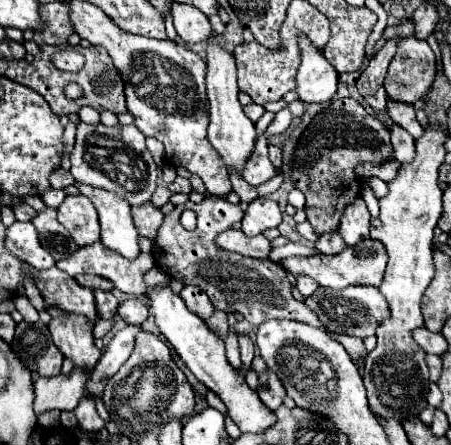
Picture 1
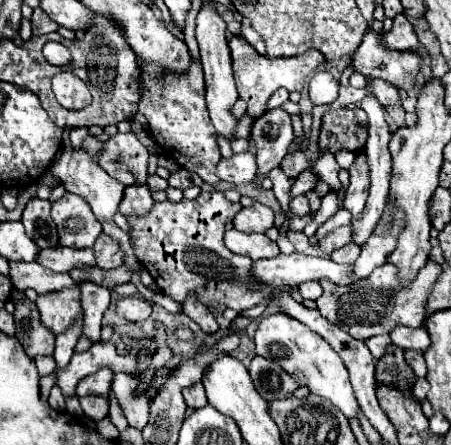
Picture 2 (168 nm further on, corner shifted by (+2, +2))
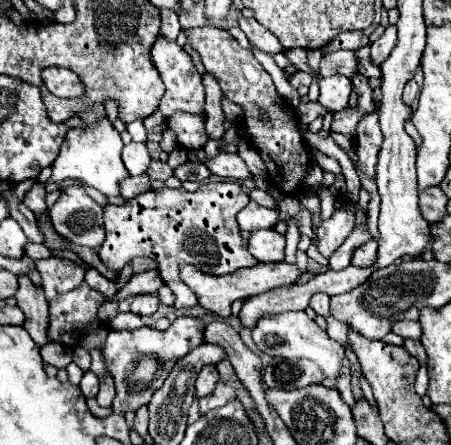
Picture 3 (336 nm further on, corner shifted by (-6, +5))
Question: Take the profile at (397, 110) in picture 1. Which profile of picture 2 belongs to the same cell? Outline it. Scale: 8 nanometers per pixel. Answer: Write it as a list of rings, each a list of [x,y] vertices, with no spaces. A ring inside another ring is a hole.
[[[366,77],[366,79],[368,87],[382,106],[402,106],[402,98],[394,86],[379,78]]]

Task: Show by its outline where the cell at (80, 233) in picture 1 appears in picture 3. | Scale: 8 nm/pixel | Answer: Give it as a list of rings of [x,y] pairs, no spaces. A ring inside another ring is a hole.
[[[70,185],[66,189],[60,191],[60,199],[54,203],[54,207],[48,211],[54,229],[58,231],[58,235],[62,235],[64,239],[76,243],[76,245],[84,245],[84,247],[92,247],[98,249],[104,243],[104,223],[102,223],[102,207],[88,197],[88,193],[84,191],[84,187],[80,185]]]

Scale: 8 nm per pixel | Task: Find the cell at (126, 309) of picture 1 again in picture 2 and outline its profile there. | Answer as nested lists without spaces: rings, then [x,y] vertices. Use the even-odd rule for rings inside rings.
[[[142,296],[120,298],[116,304],[116,314],[130,322],[144,322],[152,314],[152,304],[146,302]]]

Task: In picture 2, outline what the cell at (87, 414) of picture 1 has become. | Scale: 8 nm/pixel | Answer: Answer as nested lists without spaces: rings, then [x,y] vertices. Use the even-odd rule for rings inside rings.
[[[86,396],[86,398],[80,398],[80,406],[82,406],[82,412],[92,418],[94,422],[102,420],[108,416],[108,402],[100,396]]]

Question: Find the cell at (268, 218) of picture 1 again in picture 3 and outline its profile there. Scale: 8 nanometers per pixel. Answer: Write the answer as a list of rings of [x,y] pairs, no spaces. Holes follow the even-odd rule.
[[[250,201],[240,213],[238,213],[238,223],[242,231],[256,231],[256,229],[268,229],[278,221],[278,211],[276,209],[266,209],[260,207],[258,203]]]

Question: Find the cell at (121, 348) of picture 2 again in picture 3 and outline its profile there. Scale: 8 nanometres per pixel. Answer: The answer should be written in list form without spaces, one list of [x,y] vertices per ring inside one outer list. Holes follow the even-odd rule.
[[[180,317],[166,331],[152,327],[110,331],[104,345],[104,361],[106,369],[114,377],[116,391],[120,393],[120,407],[114,407],[114,411],[138,411],[142,405],[146,405],[152,393],[162,387],[176,361],[188,355],[200,343],[204,343],[204,325],[196,317]]]

